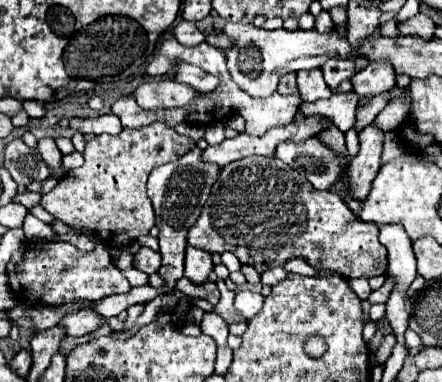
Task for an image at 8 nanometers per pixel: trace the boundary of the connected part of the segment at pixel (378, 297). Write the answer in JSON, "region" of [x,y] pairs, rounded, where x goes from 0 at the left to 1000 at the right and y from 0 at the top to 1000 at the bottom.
{"region":[[[873,730],[873,741],[869,741],[860,757],[851,757],[851,762],[837,767],[833,788],[837,788],[842,798],[846,798],[846,793],[873,793],[882,762],[887,762],[887,730]]]}

